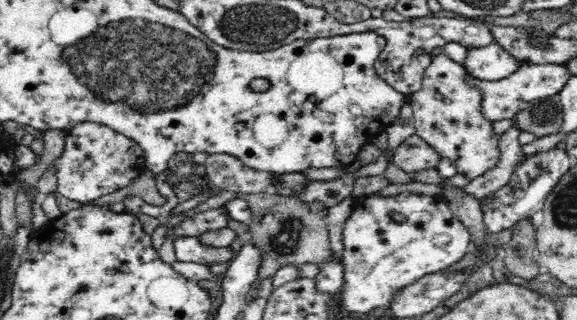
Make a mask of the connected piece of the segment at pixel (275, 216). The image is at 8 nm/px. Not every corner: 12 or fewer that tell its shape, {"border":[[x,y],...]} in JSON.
{"border":[[269,191],[242,194],[256,281],[332,257],[324,212]]}

